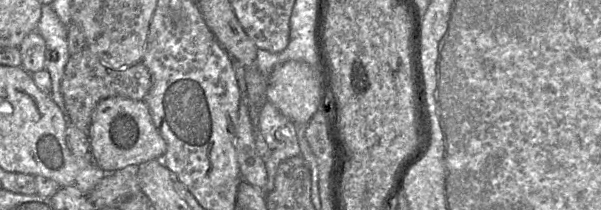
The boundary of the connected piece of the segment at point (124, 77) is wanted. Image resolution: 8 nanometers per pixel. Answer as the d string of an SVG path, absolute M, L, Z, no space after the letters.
M87 46L69 57L61 81L61 93L72 125L89 135L92 115L97 104L109 97L144 100L152 87L148 68L141 61L122 69L112 69L100 62Z

